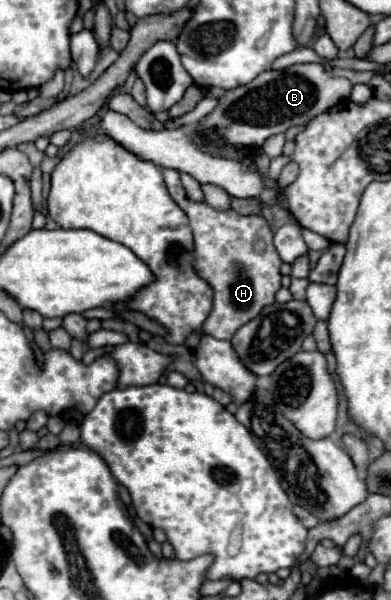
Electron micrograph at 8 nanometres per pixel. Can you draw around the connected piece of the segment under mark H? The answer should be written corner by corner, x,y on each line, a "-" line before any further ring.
178,171
162,173
172,199
190,217
196,253
194,267
214,289
214,307
204,323
204,333
216,339
232,339
232,335
258,317
266,305
276,303
276,293
282,287
282,259
272,243
274,229
262,215
240,215
234,209
222,211
210,207
206,201
192,201
182,187

